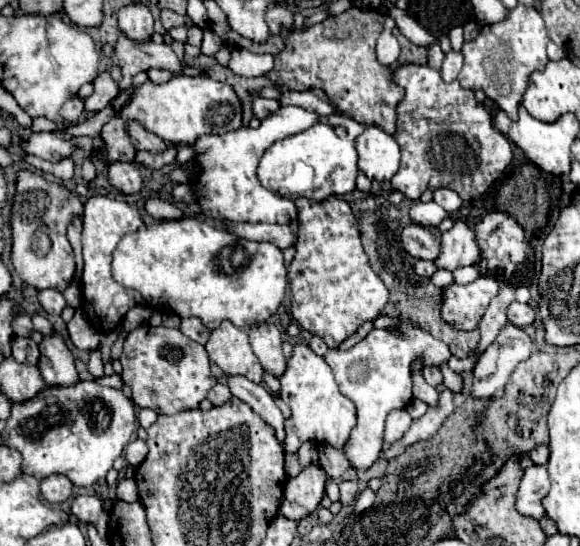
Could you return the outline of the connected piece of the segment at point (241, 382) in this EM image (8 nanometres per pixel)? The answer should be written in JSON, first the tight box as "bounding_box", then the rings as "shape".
{"bounding_box":[226,375,284,441],"shape":[[[228,375],[226,385],[228,385],[228,389],[232,391],[234,397],[248,403],[258,415],[262,415],[262,419],[276,429],[278,439],[284,441],[284,415],[274,405],[274,401],[272,401],[270,393],[266,391],[266,387],[256,385],[256,383],[248,381],[242,375]]]}

